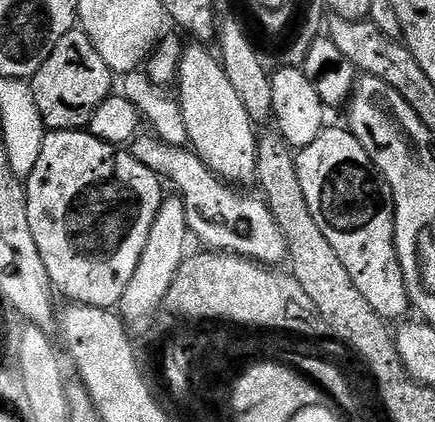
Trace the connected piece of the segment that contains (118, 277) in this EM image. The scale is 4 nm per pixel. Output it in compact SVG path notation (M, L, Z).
M48 131L43 137L37 166L25 177L25 187L29 230L33 230L33 242L37 242L37 250L41 250L41 262L45 262L51 287L60 297L68 296L75 304L114 309L125 294L125 286L129 286L129 278L133 278L137 270L137 262L141 262L145 242L149 242L153 218L157 218L165 195L160 177L137 162L130 151L106 144L90 131Z

